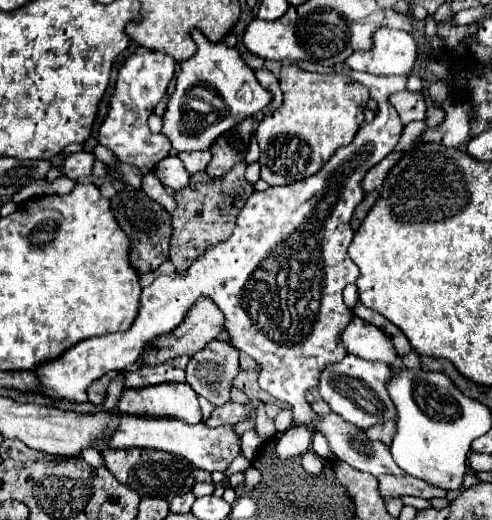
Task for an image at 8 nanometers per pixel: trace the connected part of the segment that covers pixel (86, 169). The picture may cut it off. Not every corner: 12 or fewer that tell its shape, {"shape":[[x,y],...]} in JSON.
{"shape":[[71,153],[65,161],[61,155],[51,159],[63,163],[63,175],[85,179],[93,173],[95,155]]}

